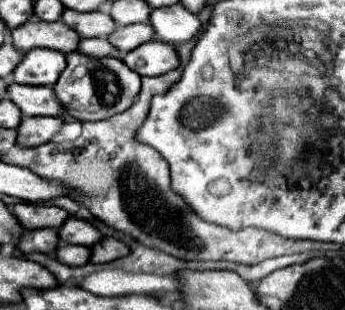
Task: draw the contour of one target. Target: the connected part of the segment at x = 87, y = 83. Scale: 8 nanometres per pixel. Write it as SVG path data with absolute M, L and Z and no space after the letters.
M77 51L67 55L67 67L53 85L57 101L65 113L77 121L103 121L129 109L141 89L141 77L133 73L121 59L115 57L85 57Z

